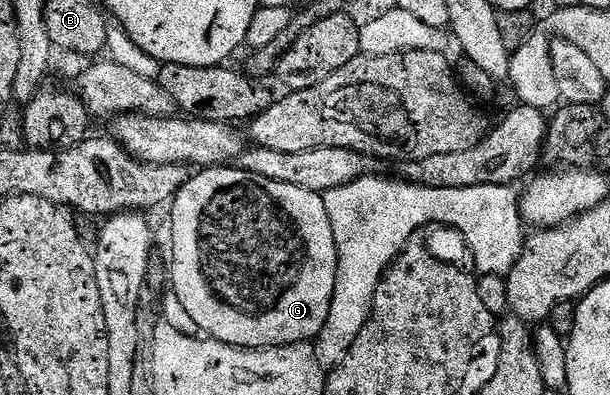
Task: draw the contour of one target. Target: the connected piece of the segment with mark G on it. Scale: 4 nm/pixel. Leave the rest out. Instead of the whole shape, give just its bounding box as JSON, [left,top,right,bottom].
[168,165,338,350]

